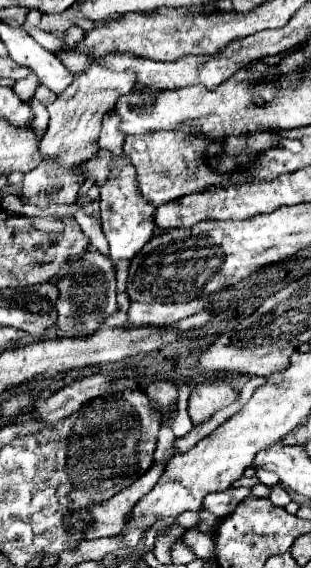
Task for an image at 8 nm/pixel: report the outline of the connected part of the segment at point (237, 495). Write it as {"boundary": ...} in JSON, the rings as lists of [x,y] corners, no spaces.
{"boundary":[[[228,487],[226,491],[218,491],[214,495],[206,495],[206,499],[202,501],[202,509],[204,511],[210,511],[214,515],[226,517],[248,495],[250,495],[250,489],[248,487]]]}

